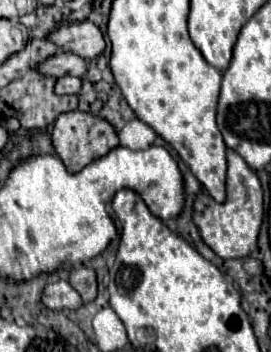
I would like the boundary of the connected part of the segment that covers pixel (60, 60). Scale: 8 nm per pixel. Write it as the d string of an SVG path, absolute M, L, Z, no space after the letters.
M60 53L40 65L40 73L52 75L52 77L64 77L64 75L84 77L86 71L88 71L88 61L74 53Z

